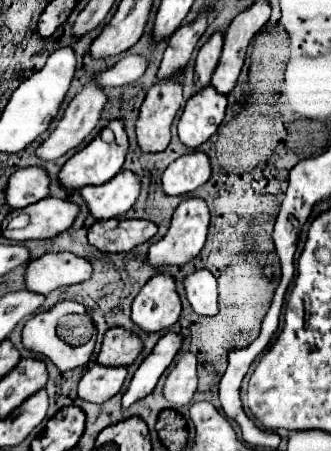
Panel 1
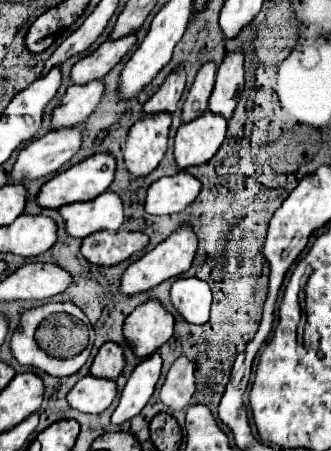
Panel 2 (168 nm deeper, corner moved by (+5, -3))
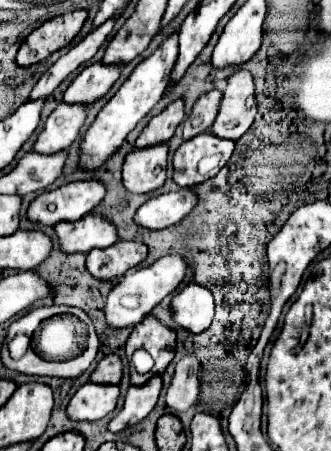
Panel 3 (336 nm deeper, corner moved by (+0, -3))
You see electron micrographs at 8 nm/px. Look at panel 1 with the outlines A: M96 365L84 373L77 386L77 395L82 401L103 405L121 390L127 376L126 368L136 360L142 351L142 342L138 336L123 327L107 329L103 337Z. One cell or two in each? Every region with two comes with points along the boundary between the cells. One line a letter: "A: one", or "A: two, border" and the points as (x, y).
A: two, border (98, 363), (105, 366), (126, 367)

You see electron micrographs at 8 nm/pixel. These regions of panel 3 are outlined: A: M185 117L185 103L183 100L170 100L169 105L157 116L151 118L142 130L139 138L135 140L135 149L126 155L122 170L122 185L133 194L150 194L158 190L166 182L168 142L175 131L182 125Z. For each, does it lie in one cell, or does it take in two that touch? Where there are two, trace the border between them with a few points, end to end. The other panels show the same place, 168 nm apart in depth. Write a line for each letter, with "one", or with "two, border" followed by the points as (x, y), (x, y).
A: two, border (166, 143), (150, 146), (135, 149)

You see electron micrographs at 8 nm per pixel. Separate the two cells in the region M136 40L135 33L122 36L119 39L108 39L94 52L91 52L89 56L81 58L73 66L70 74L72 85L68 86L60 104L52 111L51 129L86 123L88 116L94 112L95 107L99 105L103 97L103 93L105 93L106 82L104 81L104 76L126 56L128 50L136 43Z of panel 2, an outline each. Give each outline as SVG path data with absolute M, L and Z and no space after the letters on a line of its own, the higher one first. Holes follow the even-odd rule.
M132 33L103 42L94 52L81 58L73 66L70 74L72 84L87 84L91 80L104 79L104 76L126 56L136 40L135 33Z
M104 79L91 80L87 84L72 84L60 104L52 111L51 129L86 123L105 93Z

